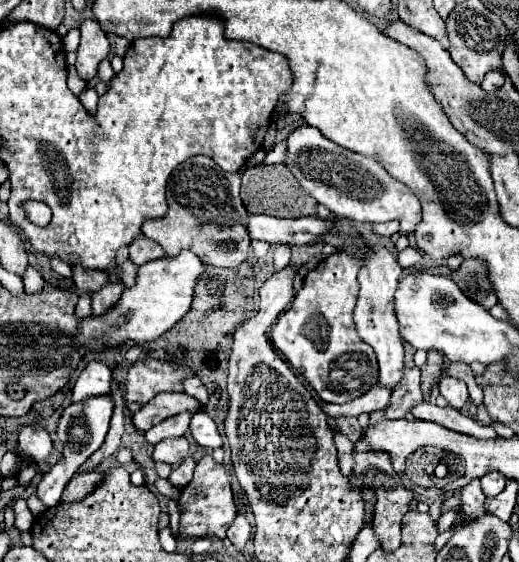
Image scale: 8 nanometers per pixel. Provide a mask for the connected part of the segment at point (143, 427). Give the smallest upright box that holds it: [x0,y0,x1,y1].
[131,392,201,434]

